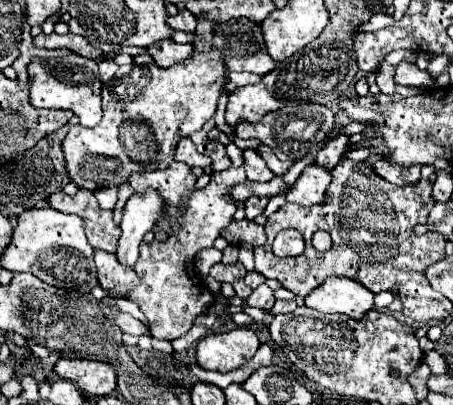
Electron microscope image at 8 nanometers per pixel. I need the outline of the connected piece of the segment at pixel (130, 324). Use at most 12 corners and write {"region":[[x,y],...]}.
{"region":[[119,313],[115,323],[123,333],[145,335],[149,331],[139,319]]}

